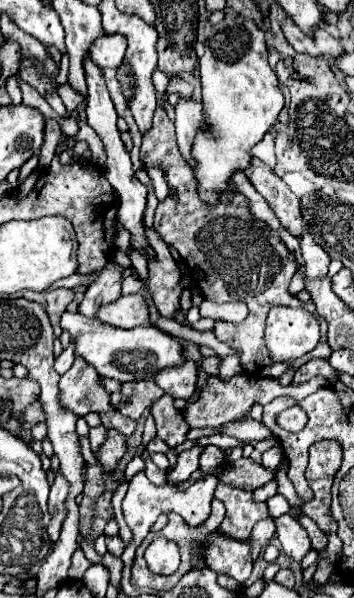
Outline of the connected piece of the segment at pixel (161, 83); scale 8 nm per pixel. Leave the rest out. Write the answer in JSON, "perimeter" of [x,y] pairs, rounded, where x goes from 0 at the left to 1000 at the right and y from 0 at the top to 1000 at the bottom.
{"perimeter":[[[438,117],[432,120],[432,144],[438,144],[438,154],[455,161],[455,167],[472,164],[472,140],[477,140],[477,130],[460,127],[460,120]]]}

